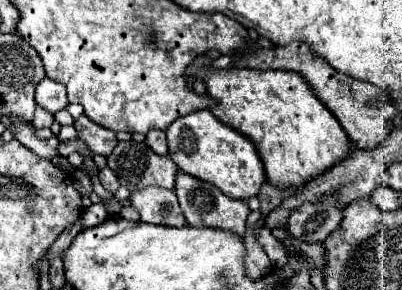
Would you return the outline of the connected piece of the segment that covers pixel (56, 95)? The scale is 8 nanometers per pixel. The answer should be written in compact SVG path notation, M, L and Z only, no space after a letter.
M44 77L38 85L36 85L36 103L42 105L44 109L48 109L50 113L56 113L60 109L64 109L68 105L66 99L66 87L54 79Z

